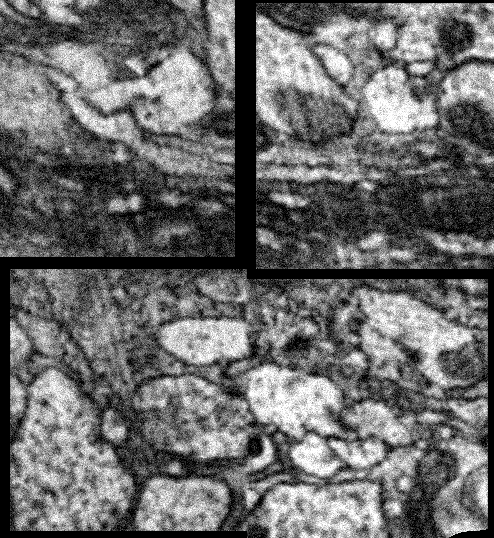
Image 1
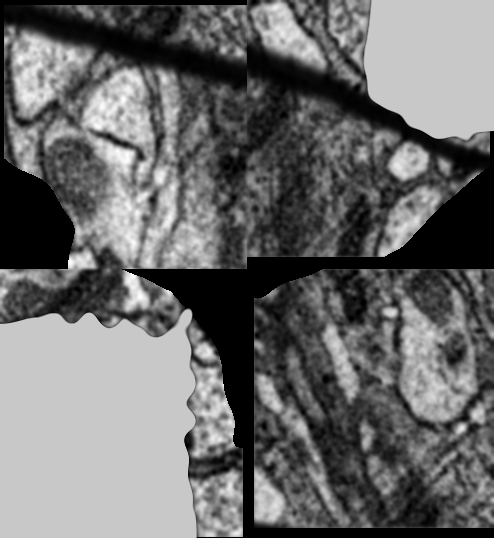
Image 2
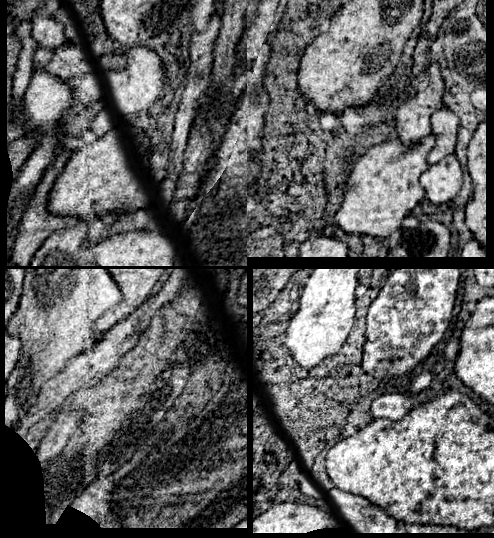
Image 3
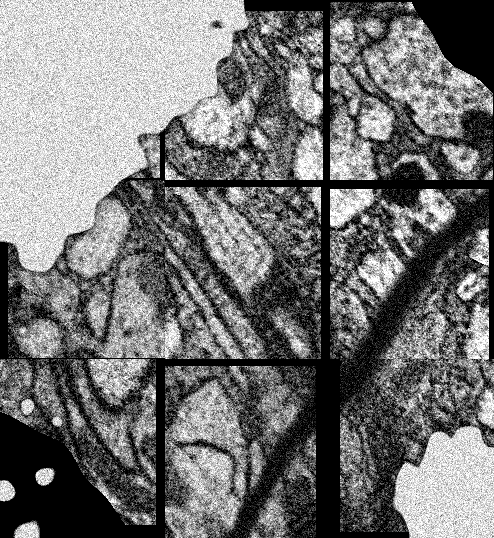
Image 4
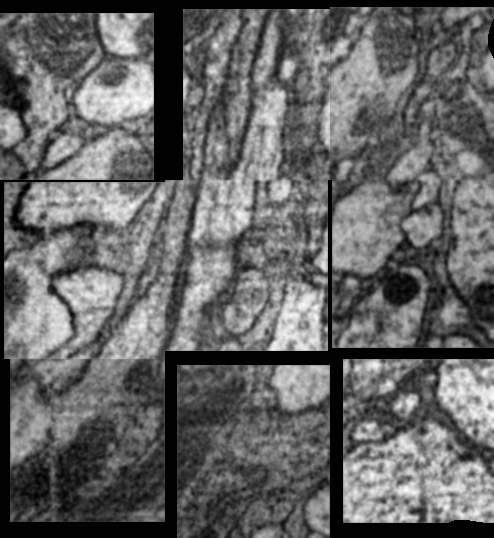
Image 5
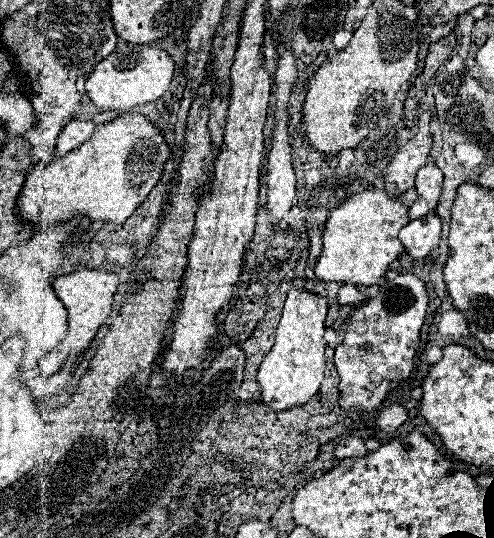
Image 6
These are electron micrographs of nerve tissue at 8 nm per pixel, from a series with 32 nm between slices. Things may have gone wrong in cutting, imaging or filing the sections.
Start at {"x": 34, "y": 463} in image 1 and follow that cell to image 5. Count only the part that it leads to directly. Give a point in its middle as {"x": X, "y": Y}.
{"x": 425, "y": 486}

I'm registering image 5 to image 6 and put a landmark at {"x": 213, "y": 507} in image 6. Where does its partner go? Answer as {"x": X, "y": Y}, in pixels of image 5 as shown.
{"x": 225, "y": 513}

